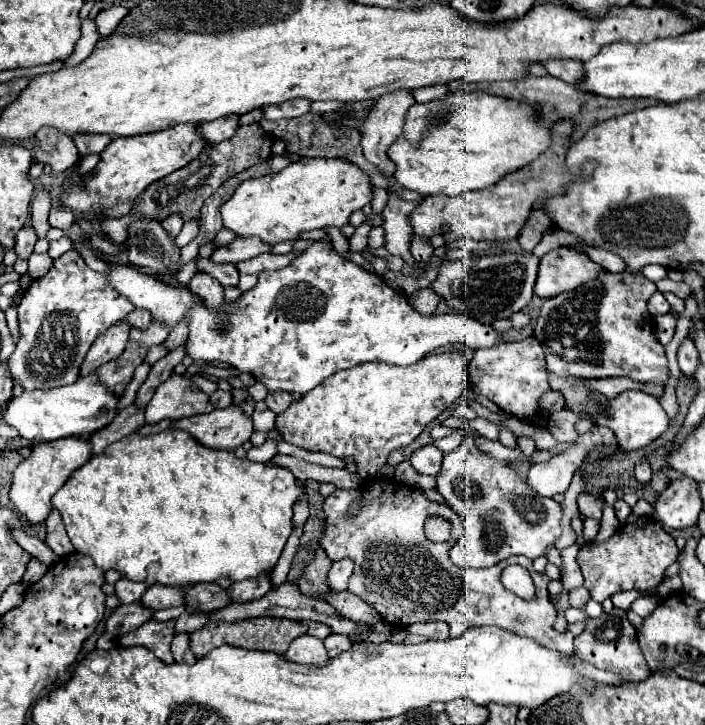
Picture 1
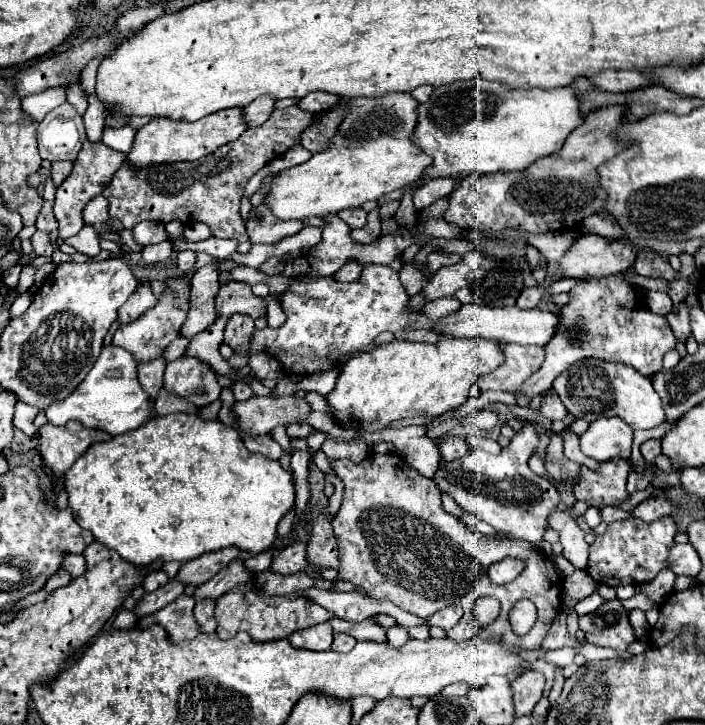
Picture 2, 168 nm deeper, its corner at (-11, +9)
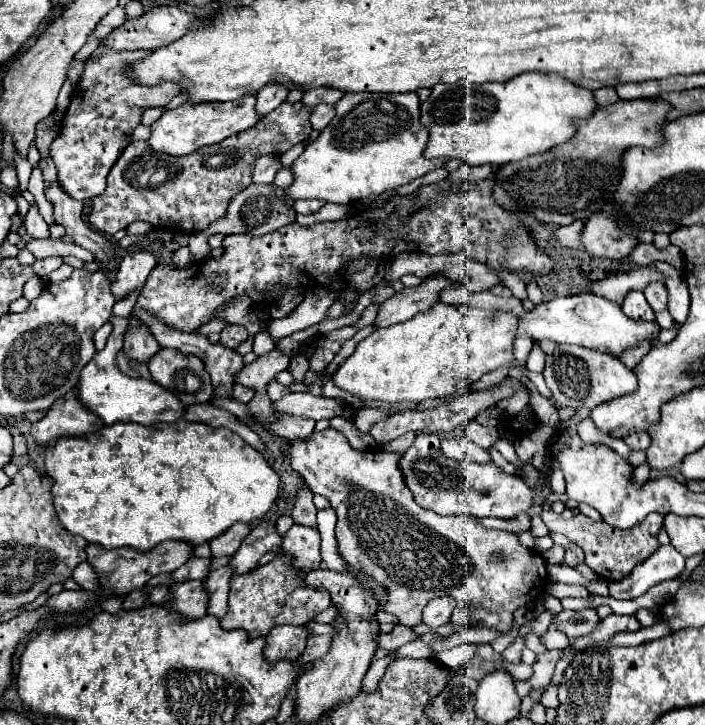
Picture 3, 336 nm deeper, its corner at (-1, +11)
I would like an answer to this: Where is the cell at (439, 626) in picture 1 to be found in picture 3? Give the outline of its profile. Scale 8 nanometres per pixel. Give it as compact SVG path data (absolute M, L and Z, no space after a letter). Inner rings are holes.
M435 597L423 609L423 623L433 629L439 625L445 625L445 623L449 623L453 609L455 609L453 597Z

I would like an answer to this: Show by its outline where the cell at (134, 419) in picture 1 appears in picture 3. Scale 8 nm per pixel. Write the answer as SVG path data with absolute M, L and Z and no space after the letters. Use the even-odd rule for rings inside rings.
M139 325L137 329L127 329L127 333L123 335L125 343L123 343L123 351L127 353L127 357L137 359L141 363L147 363L149 357L153 357L153 353L157 353L161 347L155 341L155 337L149 333L147 325Z

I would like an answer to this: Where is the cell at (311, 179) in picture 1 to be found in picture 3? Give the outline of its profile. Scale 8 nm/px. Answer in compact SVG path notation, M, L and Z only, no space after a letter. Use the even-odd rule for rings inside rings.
M347 93L335 103L333 117L343 119L343 141L325 131L317 141L307 145L291 167L295 181L287 195L291 199L317 197L345 205L393 191L437 167L443 167L447 159L427 161L423 157L429 129L421 125L419 117L417 93Z

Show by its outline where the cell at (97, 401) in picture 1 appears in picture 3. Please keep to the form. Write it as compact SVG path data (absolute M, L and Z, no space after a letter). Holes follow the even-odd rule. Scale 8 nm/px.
M111 315L113 331L107 339L107 345L103 351L95 353L95 357L83 367L81 379L79 379L79 397L81 403L99 415L105 425L113 425L117 421L123 423L141 423L141 425L157 425L157 423L177 423L177 419L183 419L187 405L169 393L165 387L157 385L149 379L131 379L125 377L117 363L115 355L123 347L123 331L127 329L127 317L115 317Z

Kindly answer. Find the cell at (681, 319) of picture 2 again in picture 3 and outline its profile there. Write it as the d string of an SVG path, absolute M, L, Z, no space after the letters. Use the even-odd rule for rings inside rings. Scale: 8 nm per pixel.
M659 281L649 283L643 293L645 293L645 297L649 299L649 305L651 305L655 311L667 309L667 291L665 291L663 283L659 283Z

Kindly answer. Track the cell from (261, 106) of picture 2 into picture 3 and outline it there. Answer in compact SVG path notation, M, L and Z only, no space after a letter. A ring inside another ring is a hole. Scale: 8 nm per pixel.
M265 85L261 93L257 93L257 113L267 115L273 109L277 109L281 103L285 103L289 89L285 85Z

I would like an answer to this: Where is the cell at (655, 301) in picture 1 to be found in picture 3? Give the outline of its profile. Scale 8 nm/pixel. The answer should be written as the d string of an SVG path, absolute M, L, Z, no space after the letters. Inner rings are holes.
M629 291L625 301L621 303L621 309L629 319L641 319L641 321L653 321L655 319L653 309L649 307L649 303L641 291Z

